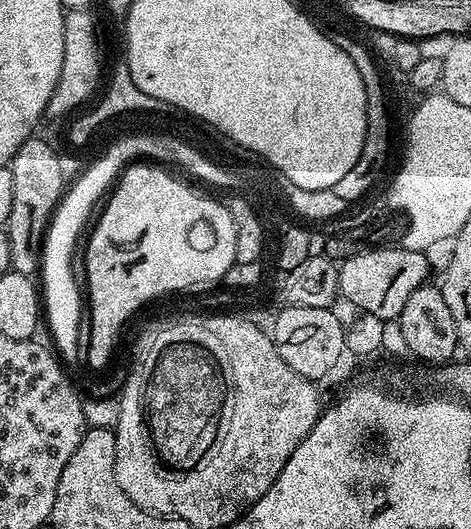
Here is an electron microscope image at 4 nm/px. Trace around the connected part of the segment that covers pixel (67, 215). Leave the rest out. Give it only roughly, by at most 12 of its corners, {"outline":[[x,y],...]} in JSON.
{"outline":[[133,140],[67,185],[42,253],[42,308],[65,361],[82,356],[82,289],[71,251],[148,140]]}

